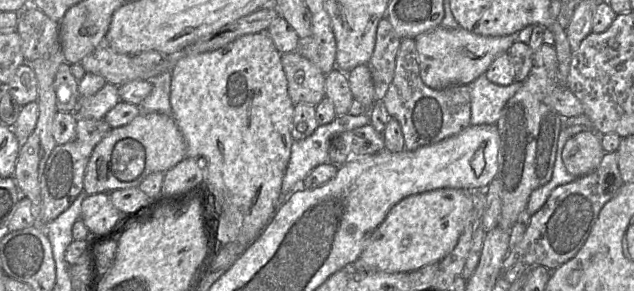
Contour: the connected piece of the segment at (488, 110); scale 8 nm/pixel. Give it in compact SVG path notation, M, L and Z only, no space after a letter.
M485 74L470 83L471 126L492 125L497 123L505 104L520 89L523 82L513 82L501 86L488 80Z

